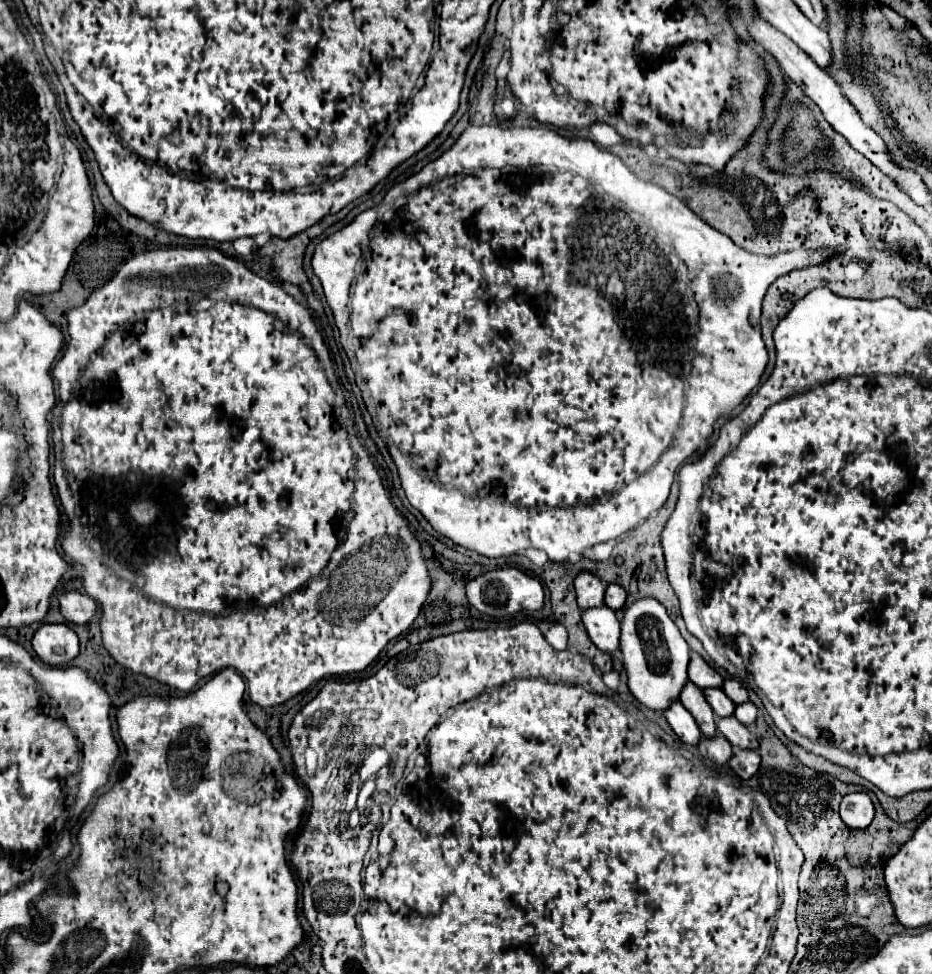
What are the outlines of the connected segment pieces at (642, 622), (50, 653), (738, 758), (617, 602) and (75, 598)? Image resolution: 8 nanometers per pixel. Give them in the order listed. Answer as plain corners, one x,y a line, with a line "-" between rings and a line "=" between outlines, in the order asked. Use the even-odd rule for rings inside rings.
638,598
632,606
628,606
622,614
622,622
620,622
622,634
620,634
620,656
624,662
624,670
628,676
628,688
634,694
634,698
638,702
642,702
646,708
650,710
666,710
666,704
670,704
670,700
678,698
678,692
682,690
682,684
688,682
688,656
690,656
690,648
686,644
686,640
682,638
680,630
676,628
676,624
672,622
672,618
668,616
666,608
656,600
656,598
=
42,624
32,638
32,648
44,664
64,666
78,654
78,636
68,624
=
736,750
728,762
728,766
744,780
756,774
758,764
760,764
760,756
756,750
=
608,584
604,602
606,602
608,608
612,608
612,610
620,610
620,608
624,606
624,602
626,602
626,592
624,592
624,588
620,588
618,584
=
64,592
58,596
60,614
70,624
86,624
96,612
96,602
82,592

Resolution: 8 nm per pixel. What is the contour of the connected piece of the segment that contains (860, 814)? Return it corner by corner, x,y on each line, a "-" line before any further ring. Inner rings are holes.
848,794
840,804
840,816
850,828
866,828
874,818
874,804
868,794

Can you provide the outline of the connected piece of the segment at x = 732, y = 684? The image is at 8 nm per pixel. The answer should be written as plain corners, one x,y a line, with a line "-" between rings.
726,678
724,684
722,684
722,690
726,692
726,696
728,696
734,704
742,704
742,702
748,700
746,688
744,688
738,680
734,680
734,678

